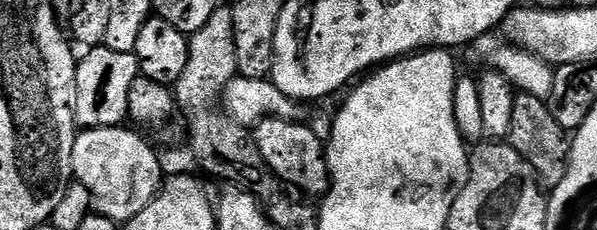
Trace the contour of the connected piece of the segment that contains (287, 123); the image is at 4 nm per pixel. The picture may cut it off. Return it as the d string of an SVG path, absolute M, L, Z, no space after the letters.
M264 119L256 124L254 138L262 157L268 163L268 168L280 178L281 183L289 188L297 187L301 196L323 197L328 194L330 186L326 147L322 139L310 128L303 127L304 125L303 122L291 119Z

